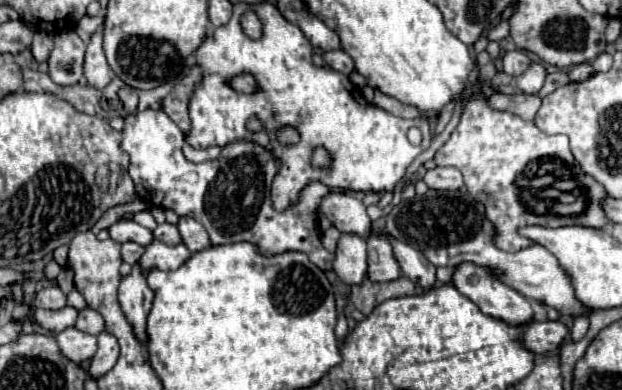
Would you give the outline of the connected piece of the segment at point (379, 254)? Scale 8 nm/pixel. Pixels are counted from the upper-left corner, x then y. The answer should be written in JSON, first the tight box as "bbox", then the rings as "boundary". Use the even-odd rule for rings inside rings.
{"bbox":[368,234,400,282],"boundary":[[[372,234],[368,240],[368,278],[374,282],[392,282],[398,280],[400,274],[390,236]]]}

